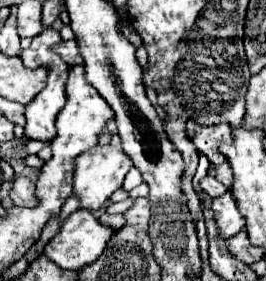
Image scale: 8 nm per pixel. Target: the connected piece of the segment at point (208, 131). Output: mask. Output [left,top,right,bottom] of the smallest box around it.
[187,120,231,164]

